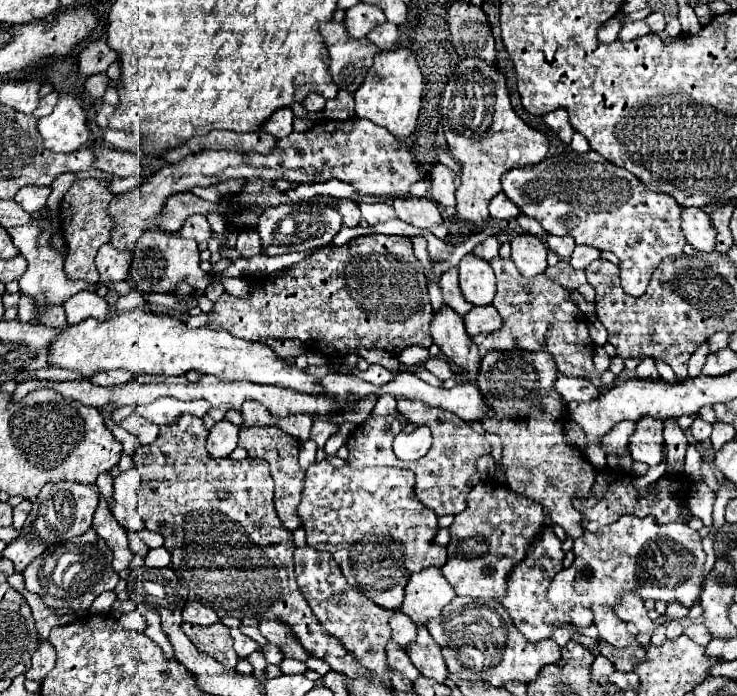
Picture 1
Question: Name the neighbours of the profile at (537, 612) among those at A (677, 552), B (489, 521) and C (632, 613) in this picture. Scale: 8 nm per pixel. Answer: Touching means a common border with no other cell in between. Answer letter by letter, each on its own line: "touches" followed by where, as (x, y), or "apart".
A: touches (560, 606)
B: touches (521, 560)
C: apart

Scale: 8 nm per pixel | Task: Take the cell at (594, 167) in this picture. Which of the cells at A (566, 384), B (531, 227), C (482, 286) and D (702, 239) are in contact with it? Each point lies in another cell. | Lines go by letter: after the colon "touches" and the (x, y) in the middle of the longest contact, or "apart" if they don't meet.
A: apart
B: touches (535, 219)
C: apart
D: touches (680, 225)

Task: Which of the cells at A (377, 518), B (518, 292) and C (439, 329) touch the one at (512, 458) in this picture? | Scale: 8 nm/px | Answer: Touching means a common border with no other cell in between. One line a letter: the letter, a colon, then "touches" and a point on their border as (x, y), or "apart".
A: apart
B: touches (527, 351)
C: touches (477, 370)

